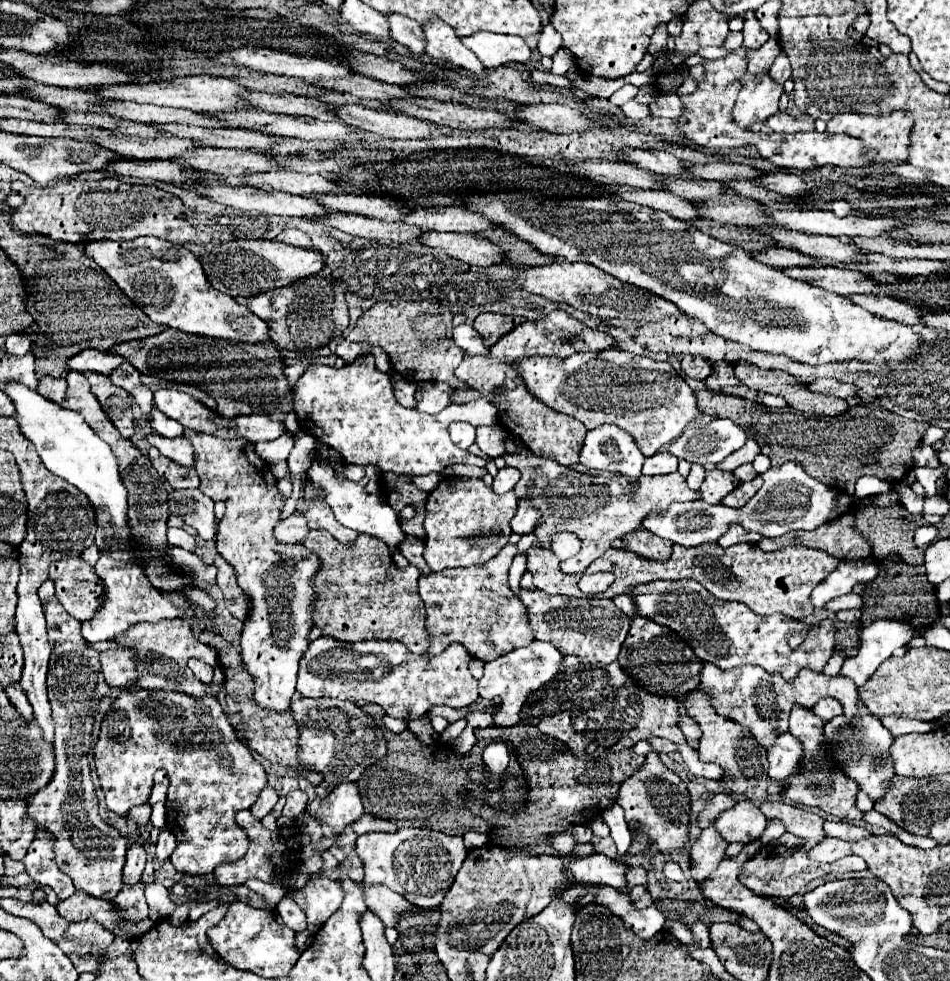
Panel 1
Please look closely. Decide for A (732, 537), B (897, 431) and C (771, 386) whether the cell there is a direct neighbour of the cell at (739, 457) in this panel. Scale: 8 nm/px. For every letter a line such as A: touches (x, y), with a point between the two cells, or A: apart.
A: apart
B: touches (756, 442)
C: apart

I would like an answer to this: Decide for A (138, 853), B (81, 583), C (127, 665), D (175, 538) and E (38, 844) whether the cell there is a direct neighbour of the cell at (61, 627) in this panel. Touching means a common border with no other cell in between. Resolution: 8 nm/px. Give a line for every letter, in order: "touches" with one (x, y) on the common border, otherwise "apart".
A: touches (124, 863)
B: touches (66, 610)
C: touches (102, 672)
D: apart
E: touches (55, 857)

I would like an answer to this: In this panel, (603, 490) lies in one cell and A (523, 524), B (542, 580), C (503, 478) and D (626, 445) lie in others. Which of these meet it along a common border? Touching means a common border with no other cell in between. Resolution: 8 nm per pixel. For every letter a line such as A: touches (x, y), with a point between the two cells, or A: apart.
A: touches (538, 510)
B: touches (567, 572)
C: touches (519, 471)
D: touches (624, 475)

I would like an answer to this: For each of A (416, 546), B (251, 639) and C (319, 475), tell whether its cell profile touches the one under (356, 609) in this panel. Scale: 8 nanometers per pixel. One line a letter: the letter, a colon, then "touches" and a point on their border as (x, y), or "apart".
A: touches (416, 566)
B: touches (313, 578)
C: touches (378, 538)

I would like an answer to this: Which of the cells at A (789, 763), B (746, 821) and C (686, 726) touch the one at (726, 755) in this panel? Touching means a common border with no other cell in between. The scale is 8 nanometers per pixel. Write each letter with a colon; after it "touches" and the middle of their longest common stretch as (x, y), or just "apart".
A: touches (768, 764)
B: touches (751, 800)
C: touches (694, 720)

